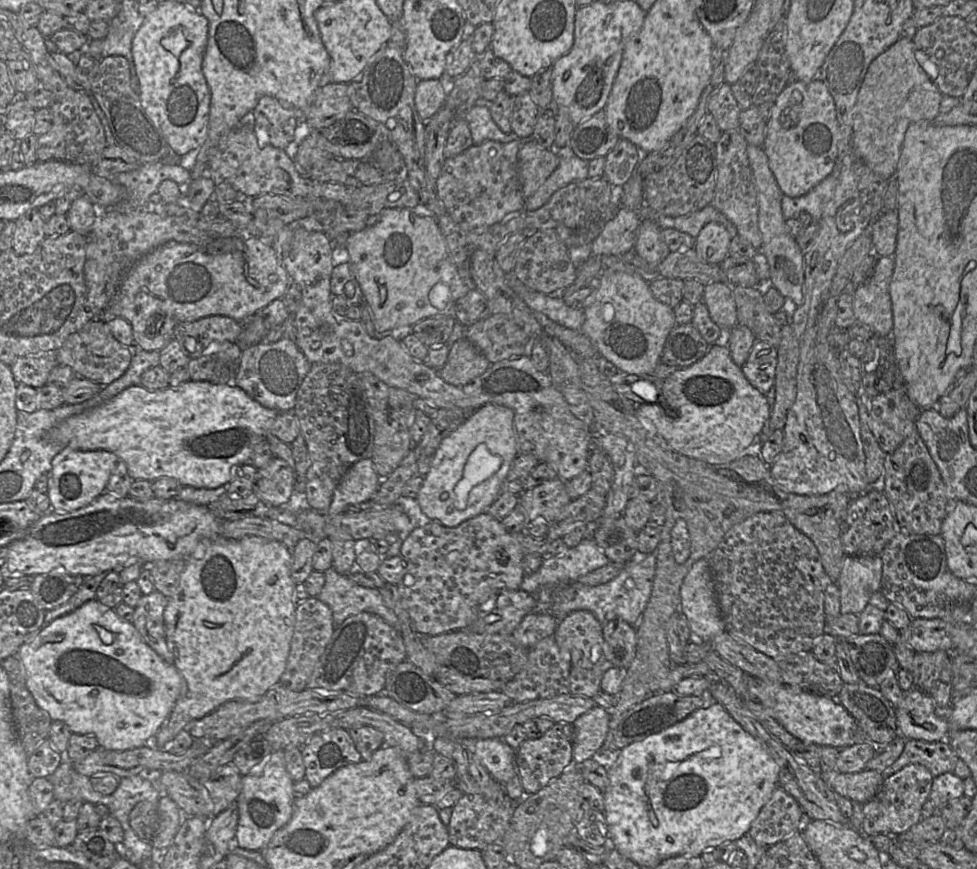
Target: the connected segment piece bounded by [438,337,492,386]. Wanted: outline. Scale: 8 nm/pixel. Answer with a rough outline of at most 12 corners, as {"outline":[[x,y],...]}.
{"outline":[[465,337],[438,370],[463,386],[492,364]]}

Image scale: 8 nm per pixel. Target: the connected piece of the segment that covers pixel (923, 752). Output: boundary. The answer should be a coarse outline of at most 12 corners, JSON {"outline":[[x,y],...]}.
{"outline":[[906,739],[899,758],[881,774],[922,765],[933,778],[952,773],[958,760],[947,740]]}

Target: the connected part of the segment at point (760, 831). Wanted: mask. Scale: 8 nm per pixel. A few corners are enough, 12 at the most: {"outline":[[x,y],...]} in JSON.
{"outline":[[778,786],[748,835],[768,848],[801,831],[809,820]]}

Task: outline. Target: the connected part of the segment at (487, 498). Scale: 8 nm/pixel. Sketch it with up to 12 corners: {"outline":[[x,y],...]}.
{"outline":[[486,404],[440,442],[417,495],[456,527],[486,512],[518,456]]}

